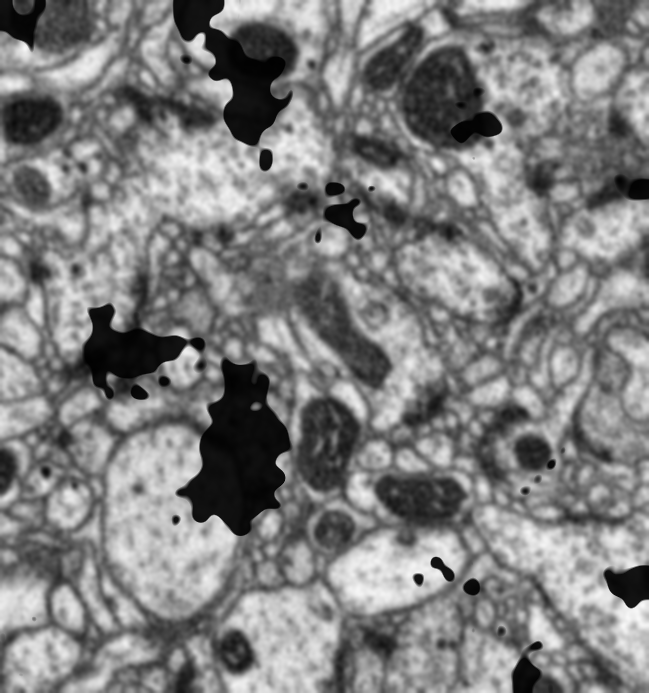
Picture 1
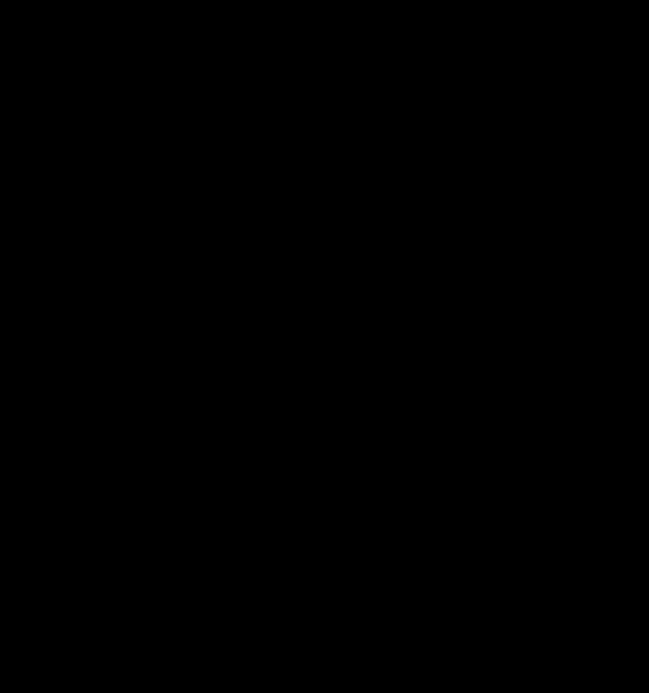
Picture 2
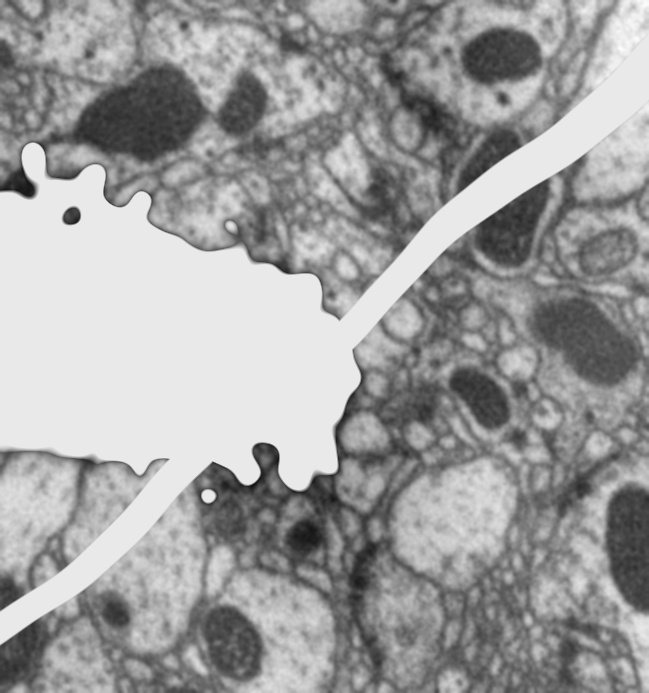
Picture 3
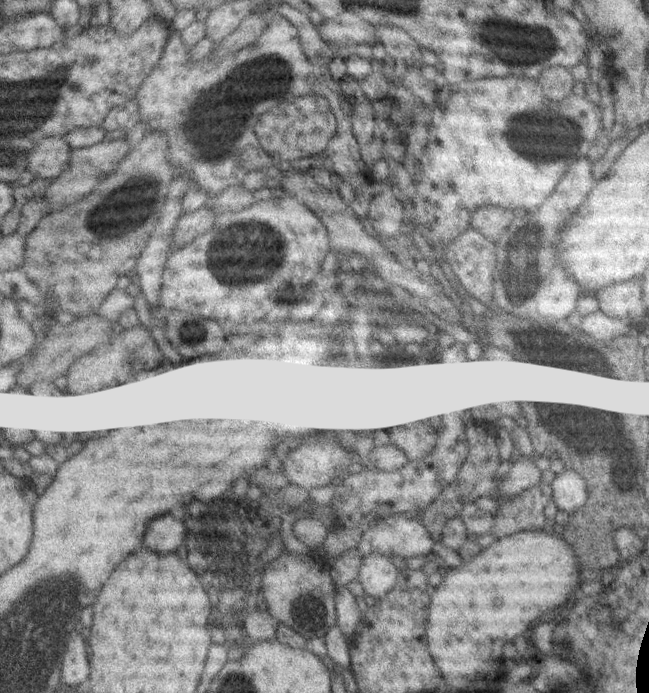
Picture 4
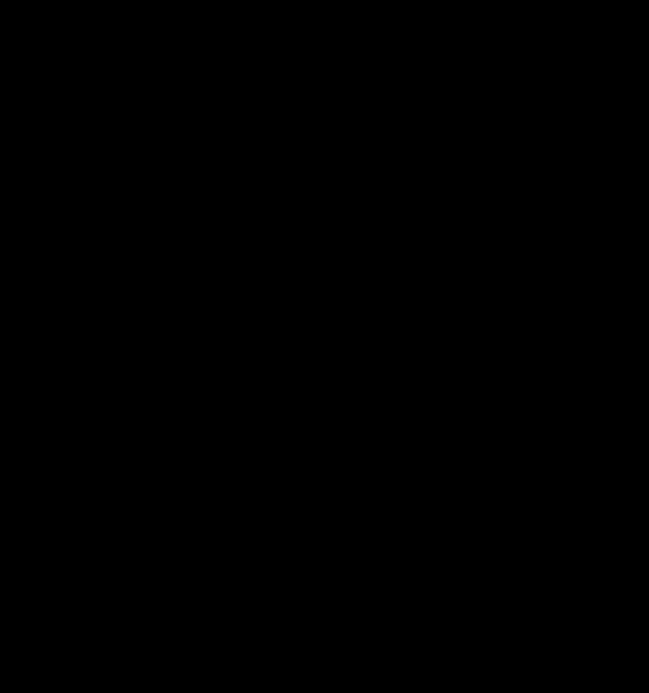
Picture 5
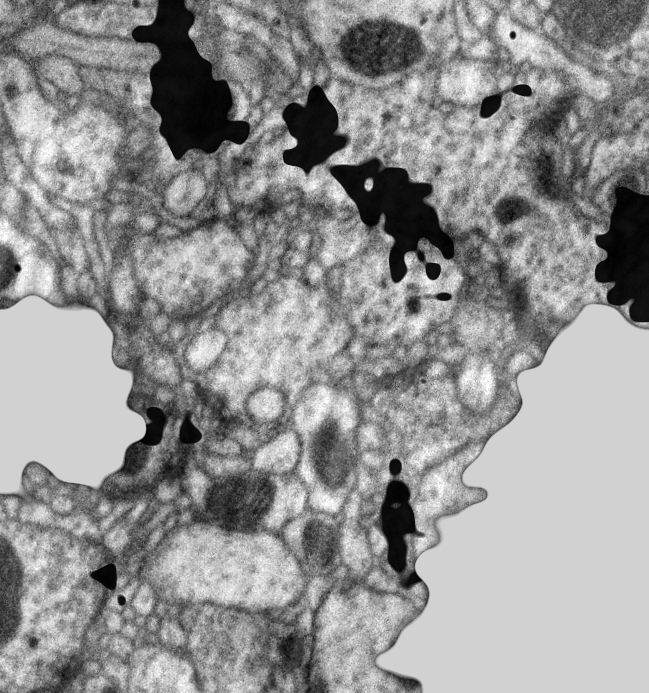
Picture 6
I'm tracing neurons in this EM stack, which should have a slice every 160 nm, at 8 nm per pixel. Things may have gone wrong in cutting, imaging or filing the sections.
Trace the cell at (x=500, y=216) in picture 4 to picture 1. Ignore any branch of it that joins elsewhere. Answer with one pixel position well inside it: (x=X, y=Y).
(x=459, y=188)

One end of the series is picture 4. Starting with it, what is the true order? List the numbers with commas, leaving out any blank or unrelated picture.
4, 3, 6, 1

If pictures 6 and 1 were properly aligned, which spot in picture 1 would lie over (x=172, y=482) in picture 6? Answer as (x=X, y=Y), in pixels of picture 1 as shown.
(x=476, y=482)

